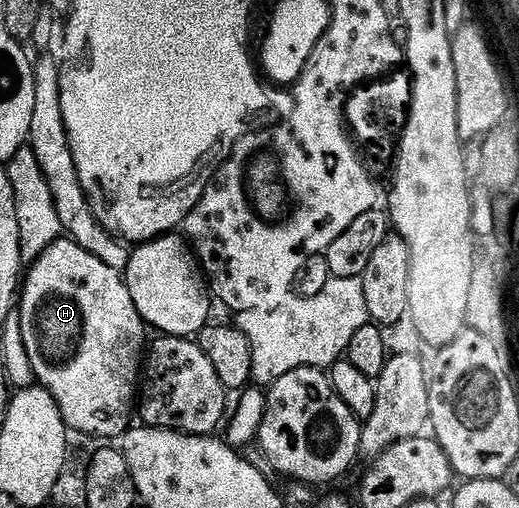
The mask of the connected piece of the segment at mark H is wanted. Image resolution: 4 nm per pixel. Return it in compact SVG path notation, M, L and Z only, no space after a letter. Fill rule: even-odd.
M63 236L25 273L16 314L37 385L54 397L67 427L94 438L121 439L131 429L130 417L136 414L144 347L148 342L148 327L140 312L136 312L136 304L132 304L132 292L128 292L125 277Z

